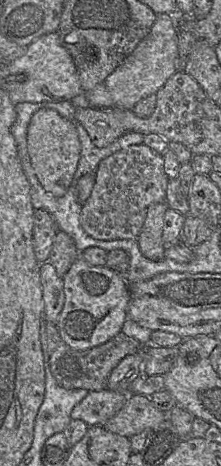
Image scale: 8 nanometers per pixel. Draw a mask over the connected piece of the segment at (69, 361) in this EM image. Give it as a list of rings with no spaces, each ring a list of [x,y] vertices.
[[[45,314],[44,325],[51,371],[57,383],[65,389],[86,389],[89,391],[107,389],[108,378],[112,370],[122,359],[140,351],[142,348],[140,342],[135,338],[120,332],[104,344],[87,350],[75,350],[62,340],[56,324],[46,319]]]

